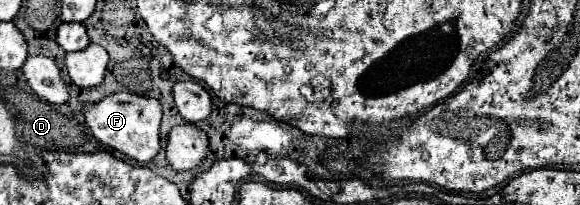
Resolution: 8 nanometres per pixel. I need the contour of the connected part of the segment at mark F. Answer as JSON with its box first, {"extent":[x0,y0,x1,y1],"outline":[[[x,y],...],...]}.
{"extent":[83,93,161,165],"outline":[[[115,93],[103,97],[99,103],[85,103],[83,117],[91,133],[111,149],[135,159],[139,165],[149,163],[159,153],[159,123],[161,123],[161,103],[157,99]]]}

